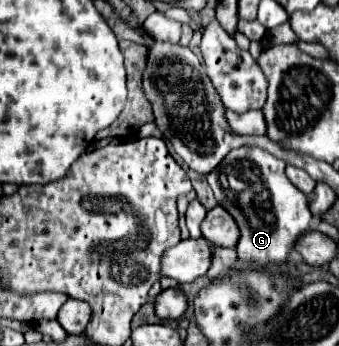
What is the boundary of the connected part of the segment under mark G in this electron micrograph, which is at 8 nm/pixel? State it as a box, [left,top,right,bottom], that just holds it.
[206,147,312,265]

